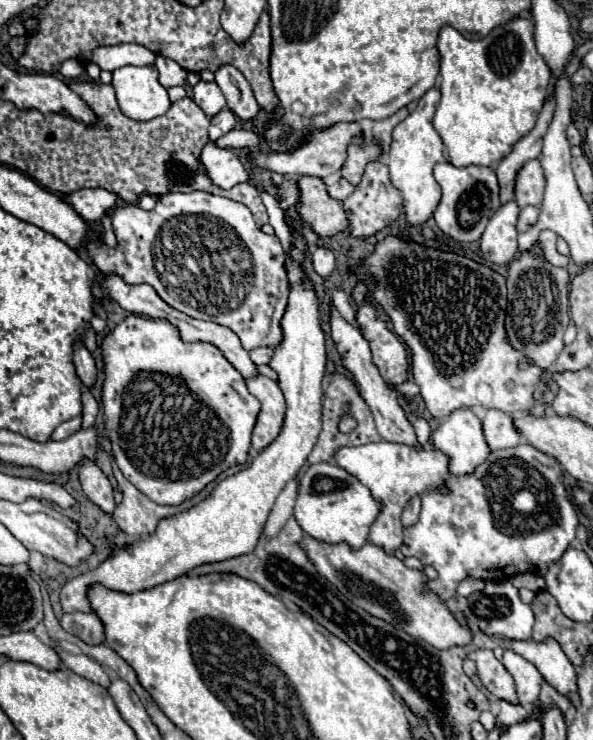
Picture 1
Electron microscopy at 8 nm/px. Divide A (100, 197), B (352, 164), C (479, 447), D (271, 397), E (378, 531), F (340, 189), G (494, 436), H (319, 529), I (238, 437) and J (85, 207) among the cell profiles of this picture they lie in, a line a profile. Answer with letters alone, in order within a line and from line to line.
A J
B
C
D
E
F
G
H
I

